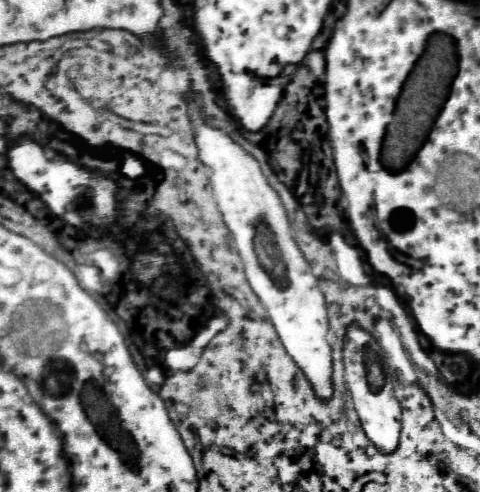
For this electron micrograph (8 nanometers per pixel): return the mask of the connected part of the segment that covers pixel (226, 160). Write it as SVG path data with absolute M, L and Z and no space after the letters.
M190 101L190 121L192 121L198 151L200 151L200 161L212 169L210 183L212 183L216 203L218 203L222 215L224 215L224 223L228 225L228 229L232 231L232 235L236 239L236 249L242 257L246 277L248 277L256 297L262 301L264 309L268 311L270 321L272 321L282 345L286 347L288 355L294 359L294 363L302 369L304 377L312 385L314 395L320 401L332 399L332 391L334 391L332 389L332 347L326 339L326 335L328 335L328 311L326 311L324 293L320 291L318 279L312 275L308 261L304 259L304 255L300 253L300 249L296 247L296 243L292 239L290 225L288 225L286 211L282 207L280 197L266 183L256 159L252 155L248 155L238 143L234 143L226 133L222 133L220 129L212 127L210 123L206 123L202 119L196 101Z

